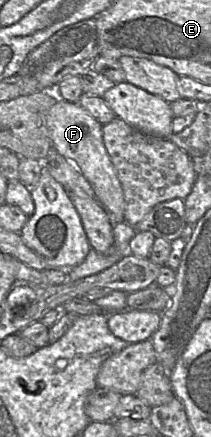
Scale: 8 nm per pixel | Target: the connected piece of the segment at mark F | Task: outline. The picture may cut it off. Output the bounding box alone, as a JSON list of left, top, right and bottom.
[46,100,126,228]

